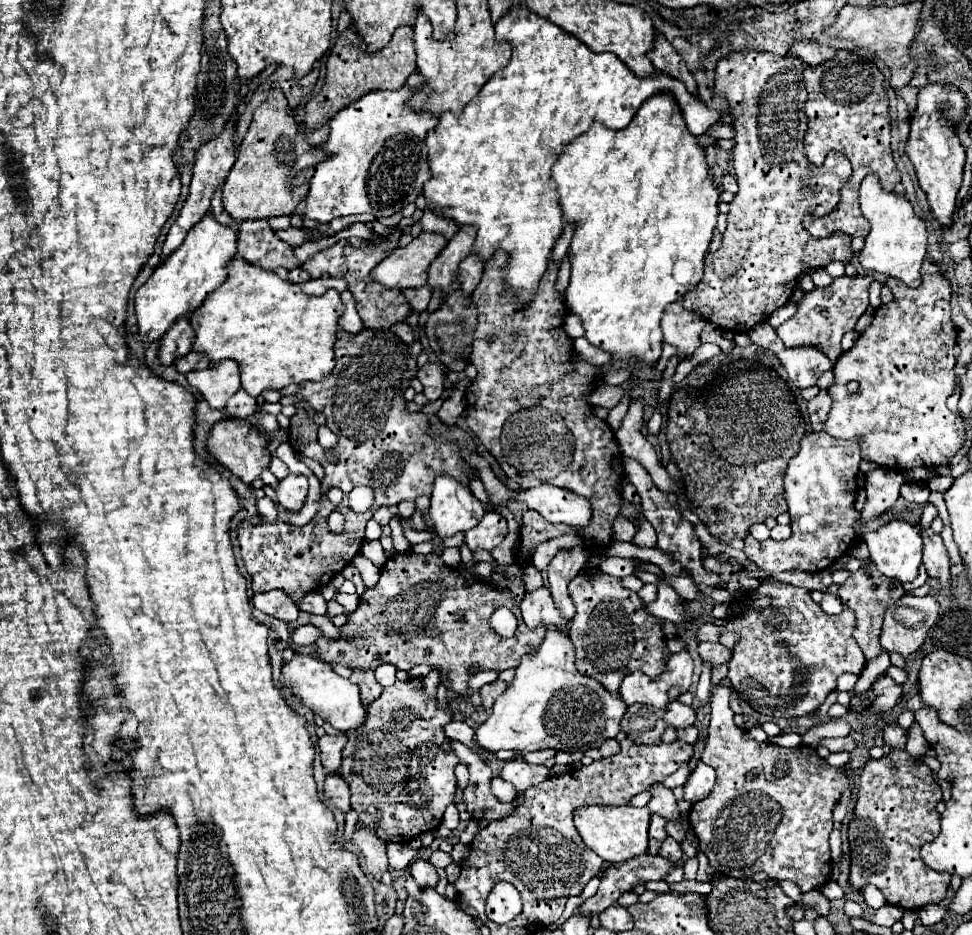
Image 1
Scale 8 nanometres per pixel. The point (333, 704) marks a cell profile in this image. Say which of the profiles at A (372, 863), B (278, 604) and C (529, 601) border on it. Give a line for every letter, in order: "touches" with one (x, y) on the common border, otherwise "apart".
A: apart
B: apart
C: apart

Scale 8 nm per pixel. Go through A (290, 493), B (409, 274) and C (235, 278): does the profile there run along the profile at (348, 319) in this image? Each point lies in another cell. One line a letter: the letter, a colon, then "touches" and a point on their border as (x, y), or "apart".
A: apart
B: apart
C: touches (342, 310)

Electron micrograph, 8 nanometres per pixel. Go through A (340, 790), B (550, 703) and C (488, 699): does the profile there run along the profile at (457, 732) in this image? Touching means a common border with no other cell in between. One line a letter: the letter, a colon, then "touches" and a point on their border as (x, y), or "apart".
A: apart
B: touches (481, 746)
C: apart

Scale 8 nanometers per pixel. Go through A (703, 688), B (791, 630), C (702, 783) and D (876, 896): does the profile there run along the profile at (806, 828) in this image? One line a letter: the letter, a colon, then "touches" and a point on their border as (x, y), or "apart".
A: touches (711, 694)
B: touches (730, 686)
C: touches (714, 783)
D: apart

